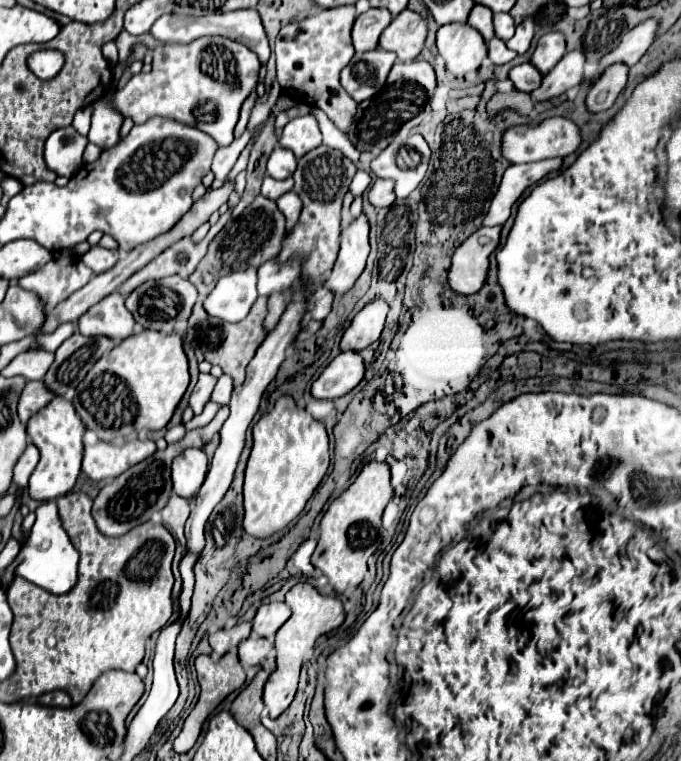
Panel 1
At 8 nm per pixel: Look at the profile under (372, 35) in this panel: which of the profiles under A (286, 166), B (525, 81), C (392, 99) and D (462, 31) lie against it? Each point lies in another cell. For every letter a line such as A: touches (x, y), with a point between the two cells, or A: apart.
A: apart
B: apart
C: apart
D: apart

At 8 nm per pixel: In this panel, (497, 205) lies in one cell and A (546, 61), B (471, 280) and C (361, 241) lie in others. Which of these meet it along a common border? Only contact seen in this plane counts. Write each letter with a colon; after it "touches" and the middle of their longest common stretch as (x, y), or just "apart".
A: apart
B: touches (491, 226)
C: apart

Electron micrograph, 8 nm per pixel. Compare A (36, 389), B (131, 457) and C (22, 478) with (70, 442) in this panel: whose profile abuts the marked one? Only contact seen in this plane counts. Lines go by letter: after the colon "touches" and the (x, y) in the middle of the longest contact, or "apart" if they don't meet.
A: touches (38, 410)
B: touches (81, 459)
C: touches (37, 461)

